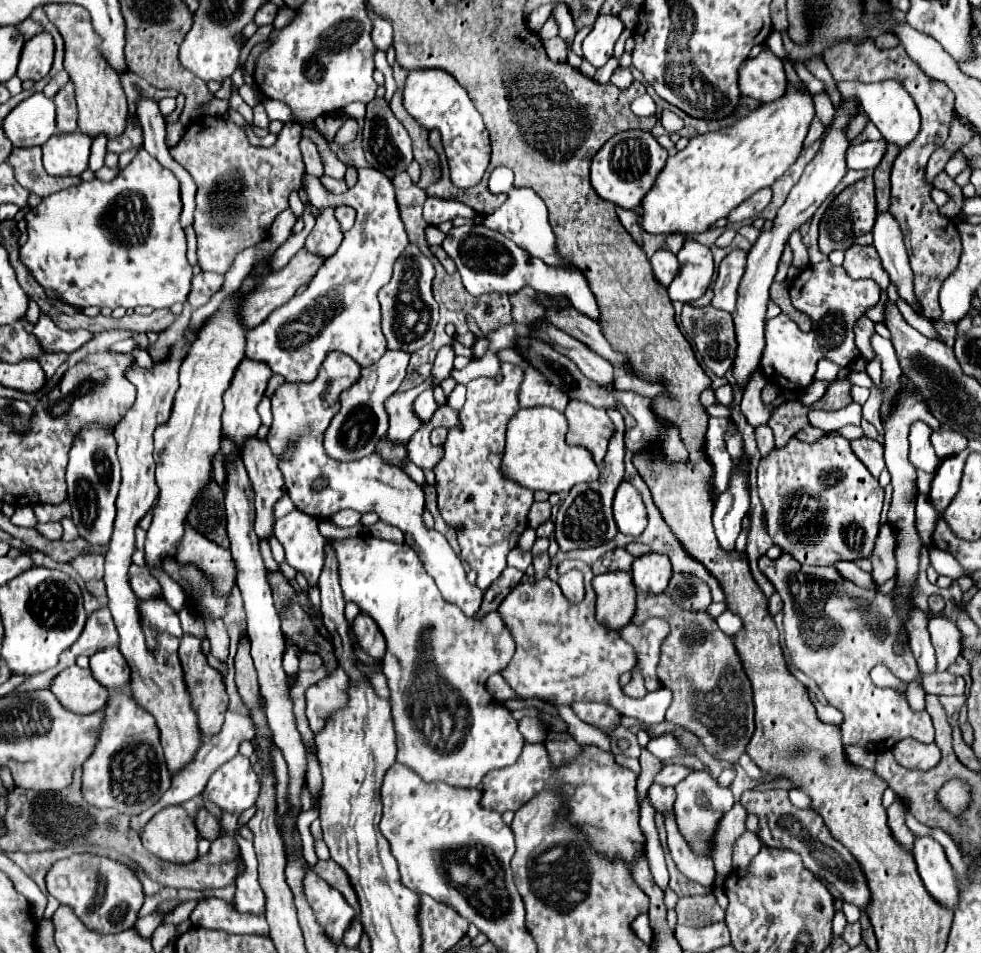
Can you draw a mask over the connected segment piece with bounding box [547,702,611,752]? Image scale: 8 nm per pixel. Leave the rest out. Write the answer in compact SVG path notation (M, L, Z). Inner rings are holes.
M547 703L559 710L560 717L569 725L568 733L578 744L593 744L604 751L611 752L610 738L599 729L581 721L570 706Z

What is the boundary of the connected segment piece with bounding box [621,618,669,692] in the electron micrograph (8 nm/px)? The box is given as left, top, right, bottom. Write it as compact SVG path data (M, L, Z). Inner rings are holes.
M649 618L641 626L627 624L621 630L623 640L635 648L637 666L645 676L645 688L649 692L661 688L661 682L655 674L655 668L657 668L657 660L659 660L659 648L663 644L663 640L667 638L667 632L669 632L667 622L659 620L659 618Z

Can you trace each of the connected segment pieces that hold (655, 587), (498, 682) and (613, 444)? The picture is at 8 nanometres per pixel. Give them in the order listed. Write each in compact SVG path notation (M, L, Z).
M649 552L633 562L633 582L635 588L643 592L661 594L671 578L671 562L665 554Z
M493 674L489 680L487 680L487 690L489 694L495 698L495 700L513 700L515 694L511 692L511 688L507 688L505 680L499 676L499 674Z
M609 410L607 412L609 418L615 424L615 434L609 442L609 450L605 456L605 462L601 466L601 476L597 482L589 482L589 484L577 484L571 488L571 492L567 494L567 498L561 502L557 518L555 518L555 538L557 544L563 552L573 550L573 548L591 548L591 546L601 546L609 540L615 538L617 524L613 520L613 496L617 486L623 482L623 472L625 472L625 464L623 464L623 456L625 456L625 444L623 444L623 416L617 410Z

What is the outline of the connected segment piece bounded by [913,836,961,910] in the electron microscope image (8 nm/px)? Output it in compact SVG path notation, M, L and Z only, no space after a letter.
M917 836L913 856L915 856L919 876L927 888L927 892L941 906L955 910L959 904L961 890L957 884L955 870L951 868L941 844L933 838Z

